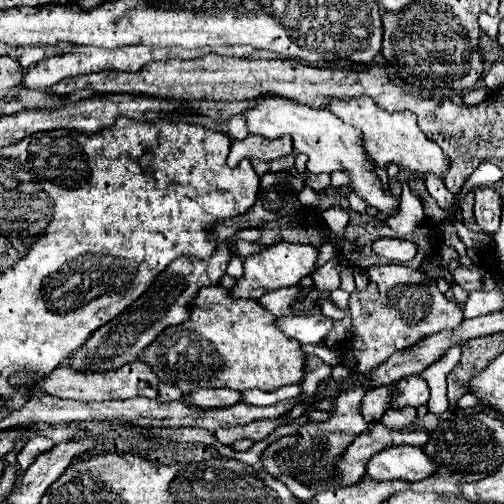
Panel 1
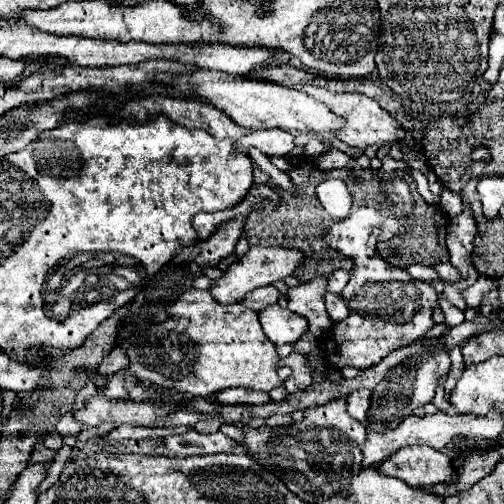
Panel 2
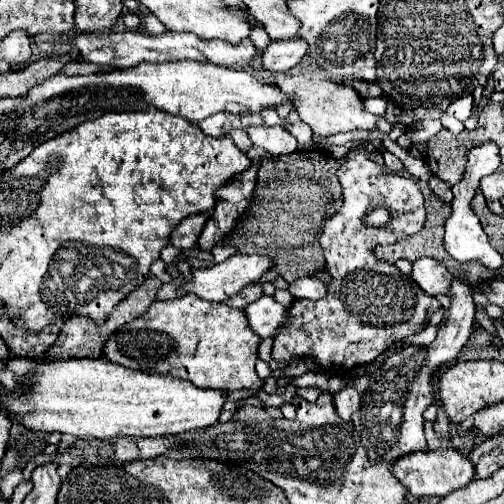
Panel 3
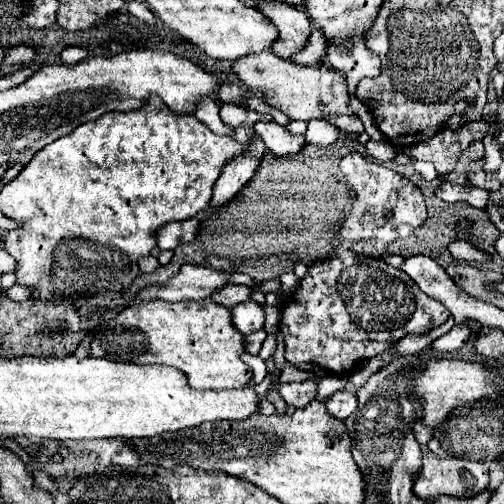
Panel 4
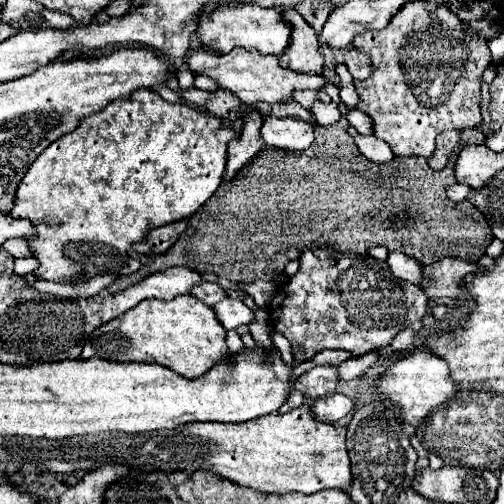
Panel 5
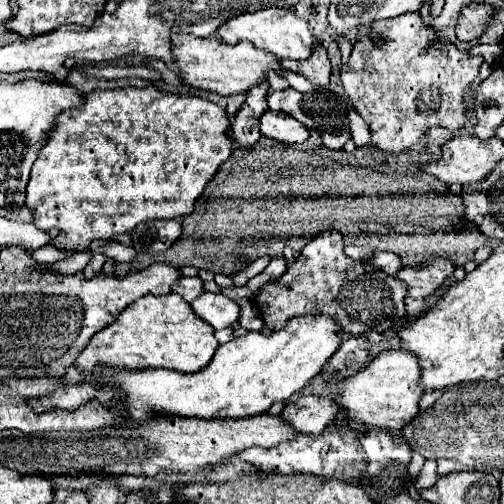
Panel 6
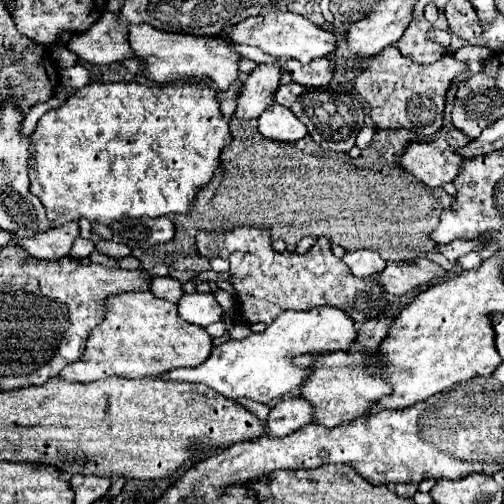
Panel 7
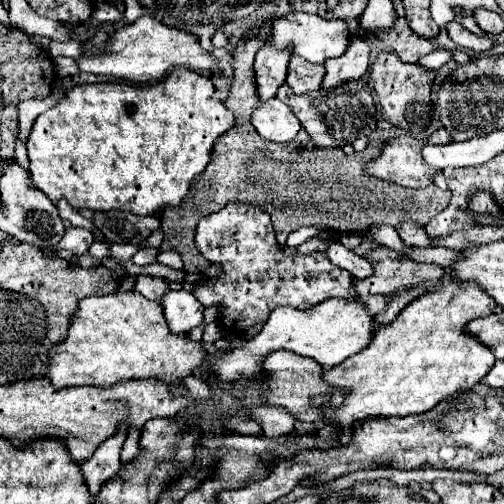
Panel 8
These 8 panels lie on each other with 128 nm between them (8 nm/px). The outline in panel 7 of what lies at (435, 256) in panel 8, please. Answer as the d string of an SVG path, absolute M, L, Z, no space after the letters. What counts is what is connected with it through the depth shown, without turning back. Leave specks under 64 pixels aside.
M470 252L470 254L466 254L466 256L462 256L462 258L458 258L456 260L456 264L460 266L460 268L464 268L464 270L472 270L472 268L478 268L478 264L480 264L482 260L480 260L480 256L476 254L476 252Z

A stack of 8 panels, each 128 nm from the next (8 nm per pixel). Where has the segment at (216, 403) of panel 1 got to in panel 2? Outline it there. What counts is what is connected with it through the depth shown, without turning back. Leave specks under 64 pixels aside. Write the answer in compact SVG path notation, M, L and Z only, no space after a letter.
M230 388L230 390L218 392L216 396L222 404L232 404L232 406L236 406L236 404L266 404L268 402L268 394L256 392L250 388Z

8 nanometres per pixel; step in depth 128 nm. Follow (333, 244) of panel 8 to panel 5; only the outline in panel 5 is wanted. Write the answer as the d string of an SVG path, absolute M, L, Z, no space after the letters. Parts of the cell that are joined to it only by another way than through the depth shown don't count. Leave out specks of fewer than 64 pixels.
M390 252L386 262L396 278L412 282L412 284L418 284L422 280L422 266L414 258L410 258L402 252Z

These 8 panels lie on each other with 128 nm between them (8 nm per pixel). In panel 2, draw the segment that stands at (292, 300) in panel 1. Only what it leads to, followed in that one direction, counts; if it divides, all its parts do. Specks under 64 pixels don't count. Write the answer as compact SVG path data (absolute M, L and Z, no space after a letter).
M262 286L262 288L256 288L256 290L248 292L248 294L244 296L242 304L258 312L258 310L262 310L262 308L266 308L266 306L278 302L278 296L280 296L280 292L278 292L274 286Z

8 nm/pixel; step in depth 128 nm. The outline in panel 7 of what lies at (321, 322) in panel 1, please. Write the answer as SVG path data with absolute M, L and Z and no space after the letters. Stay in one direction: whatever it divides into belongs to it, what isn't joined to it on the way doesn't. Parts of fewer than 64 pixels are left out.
M184 294L178 300L178 316L196 326L208 326L212 322L218 322L222 318L222 308L214 300L212 294Z

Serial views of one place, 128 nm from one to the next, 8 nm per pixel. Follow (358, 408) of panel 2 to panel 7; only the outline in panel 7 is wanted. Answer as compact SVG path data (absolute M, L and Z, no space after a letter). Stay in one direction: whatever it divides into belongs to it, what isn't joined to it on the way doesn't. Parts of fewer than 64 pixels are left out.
M286 398L278 402L266 420L266 436L288 436L312 422L312 404L302 398Z

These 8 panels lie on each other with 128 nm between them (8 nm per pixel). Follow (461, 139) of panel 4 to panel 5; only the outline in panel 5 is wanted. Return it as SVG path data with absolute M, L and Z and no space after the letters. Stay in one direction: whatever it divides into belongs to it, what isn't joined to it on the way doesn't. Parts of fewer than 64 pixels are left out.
M438 138L438 144L436 144L436 152L434 152L434 156L428 160L428 164L430 164L430 168L432 170L442 170L446 164L448 164L448 154L450 154L450 150L448 150L450 146L448 144L442 144L442 138Z

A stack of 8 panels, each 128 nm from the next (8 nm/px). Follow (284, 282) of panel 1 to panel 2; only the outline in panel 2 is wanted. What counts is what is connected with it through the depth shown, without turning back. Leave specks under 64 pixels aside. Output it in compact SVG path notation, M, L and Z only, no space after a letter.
M252 246L244 256L236 258L224 272L222 278L218 278L210 292L216 302L220 304L236 304L242 302L242 298L252 292L254 288L268 286L276 280L284 280L286 276L292 276L294 270L304 262L304 254L298 250L286 250L286 248L266 248L266 246Z

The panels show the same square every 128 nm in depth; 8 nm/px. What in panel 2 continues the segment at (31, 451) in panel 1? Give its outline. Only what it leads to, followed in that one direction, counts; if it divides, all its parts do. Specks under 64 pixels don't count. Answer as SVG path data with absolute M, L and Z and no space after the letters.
M40 444L40 446L36 446L36 450L32 452L30 464L46 464L46 462L54 460L54 456L56 456L56 452L52 452L52 450L48 450L44 444Z

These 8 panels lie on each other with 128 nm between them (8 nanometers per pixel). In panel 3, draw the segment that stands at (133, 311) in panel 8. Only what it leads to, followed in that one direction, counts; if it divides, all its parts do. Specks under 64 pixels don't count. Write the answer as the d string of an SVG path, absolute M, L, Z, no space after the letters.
M184 294L174 300L154 302L144 314L118 328L106 340L102 356L140 372L186 378L198 388L234 392L262 388L262 380L254 370L258 344L260 336L250 330L242 310L222 302L206 302L196 294Z

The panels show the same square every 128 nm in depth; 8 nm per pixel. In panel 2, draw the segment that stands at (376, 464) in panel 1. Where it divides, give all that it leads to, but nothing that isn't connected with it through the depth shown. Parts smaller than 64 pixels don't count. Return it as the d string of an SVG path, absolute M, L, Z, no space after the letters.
M406 446L386 458L378 470L420 490L456 480L452 456L432 450L430 446Z

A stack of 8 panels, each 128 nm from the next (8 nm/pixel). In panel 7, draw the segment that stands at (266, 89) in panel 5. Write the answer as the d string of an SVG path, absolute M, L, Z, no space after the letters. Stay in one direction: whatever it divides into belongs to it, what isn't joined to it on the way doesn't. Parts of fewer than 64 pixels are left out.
M134 24L128 26L128 44L134 56L140 62L144 62L146 78L158 84L192 82L196 78L208 76L220 90L228 90L228 86L238 80L240 54L234 54L232 48L220 36L204 38L204 36L158 30L150 24Z

